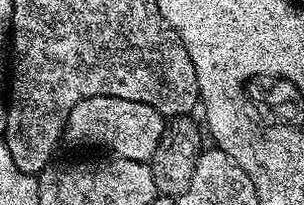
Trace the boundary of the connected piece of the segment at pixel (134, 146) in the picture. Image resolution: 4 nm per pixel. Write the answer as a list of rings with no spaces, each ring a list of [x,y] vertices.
[[[95,96],[86,98],[74,106],[68,115],[66,125],[66,140],[72,144],[81,144],[84,148],[105,148],[105,153],[121,156],[127,160],[151,161],[154,150],[158,150],[158,142],[164,133],[166,117],[154,106],[146,106],[146,102],[134,102],[126,98],[114,98],[113,96]]]

